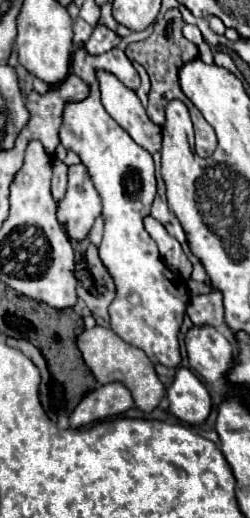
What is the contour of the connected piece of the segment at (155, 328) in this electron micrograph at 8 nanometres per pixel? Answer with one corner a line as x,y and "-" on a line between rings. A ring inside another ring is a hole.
85,48
75,50
71,72
89,86
89,96
87,100
67,100
59,140
65,148
79,154
103,200
105,234
99,246
99,256
117,284
117,296
109,306
111,328
125,342
141,348
153,364
173,368
181,362
177,334
189,300
189,290
187,284
163,264
155,240
143,226
143,218
151,214
151,204
157,194
153,158
105,112
95,78
97,68
113,72
131,90
139,88
139,74
121,48
113,48
99,56
89,54

